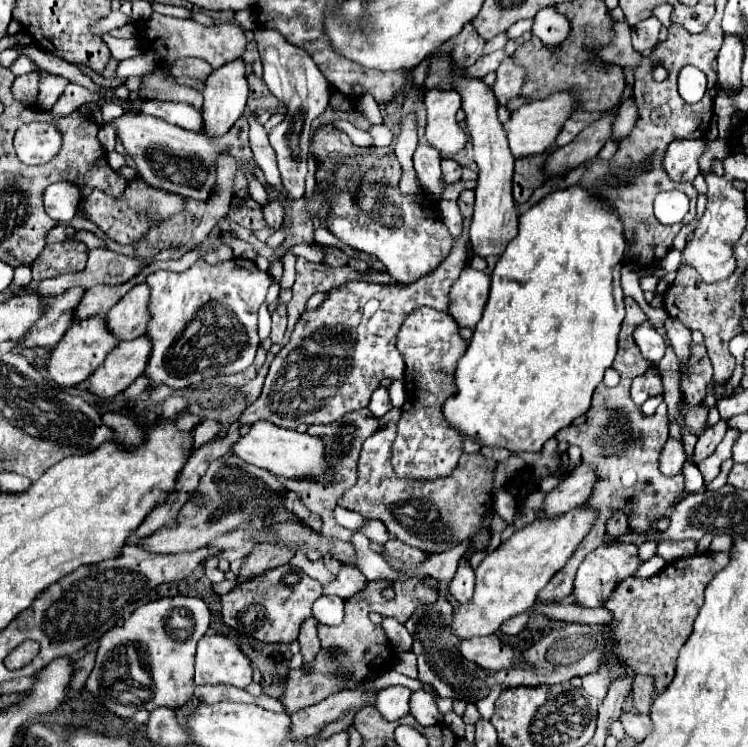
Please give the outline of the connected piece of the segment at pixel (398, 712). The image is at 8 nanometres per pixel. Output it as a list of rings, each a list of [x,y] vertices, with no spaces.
[[[390,686],[378,692],[378,704],[376,710],[386,720],[400,720],[410,714],[410,696],[412,690],[406,686]]]

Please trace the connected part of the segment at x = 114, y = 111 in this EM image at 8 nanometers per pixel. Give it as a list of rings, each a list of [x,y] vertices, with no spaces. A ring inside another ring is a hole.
[[[100,103],[102,117],[103,117],[103,124],[108,124],[114,118],[118,118],[123,115],[124,110],[119,105],[114,103]]]

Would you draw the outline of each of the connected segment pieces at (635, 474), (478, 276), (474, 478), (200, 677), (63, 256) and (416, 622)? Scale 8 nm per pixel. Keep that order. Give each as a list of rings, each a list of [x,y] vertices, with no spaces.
[[[626,298],[624,306],[626,306],[626,318],[620,328],[618,352],[616,352],[616,358],[612,364],[612,368],[620,374],[620,384],[614,388],[600,384],[594,392],[592,408],[590,408],[590,412],[586,412],[586,416],[588,416],[586,424],[562,428],[562,432],[558,432],[558,436],[556,436],[556,440],[568,440],[568,444],[580,446],[582,462],[588,462],[598,470],[598,484],[594,488],[588,504],[592,508],[598,508],[600,518],[598,518],[598,524],[594,526],[594,532],[590,532],[590,536],[586,536],[586,542],[582,542],[582,548],[570,558],[570,564],[566,564],[566,568],[562,568],[562,572],[558,572],[558,576],[554,576],[554,580],[550,580],[550,584],[546,584],[546,588],[542,588],[542,592],[538,594],[538,600],[536,600],[538,604],[556,604],[556,602],[564,600],[570,594],[574,574],[576,574],[578,566],[582,564],[582,560],[588,554],[592,554],[596,548],[618,542],[618,540],[606,538],[606,520],[616,510],[624,512],[630,518],[632,528],[644,528],[644,530],[636,530],[636,532],[646,534],[656,520],[666,516],[666,512],[676,504],[676,500],[684,492],[682,472],[680,472],[680,476],[674,476],[674,478],[668,478],[660,472],[660,454],[668,440],[668,406],[660,404],[656,408],[656,412],[646,418],[646,416],[642,416],[640,408],[636,404],[632,404],[632,400],[630,400],[632,378],[640,376],[646,368],[644,364],[648,364],[642,358],[642,354],[638,352],[638,344],[634,340],[634,330],[638,328],[636,324],[646,320],[646,314],[638,306],[638,302],[632,298]]]
[[[466,264],[460,278],[450,288],[448,312],[460,326],[474,328],[482,318],[482,310],[486,306],[488,296],[490,296],[490,276]]]
[[[396,424],[390,428],[380,428],[362,446],[362,456],[358,460],[358,482],[342,494],[340,506],[358,512],[364,518],[382,520],[388,534],[408,546],[416,546],[428,552],[444,552],[460,544],[470,536],[478,522],[492,508],[492,470],[494,460],[482,454],[464,454],[456,470],[446,480],[436,480],[434,484],[402,480],[394,476],[390,464],[390,446],[396,438]]]
[[[206,634],[198,642],[196,652],[196,674],[194,684],[196,686],[236,686],[246,688],[252,682],[252,666],[248,656],[240,650],[240,646],[222,634]]]
[[[72,240],[46,246],[38,260],[32,262],[32,278],[36,282],[46,278],[56,278],[66,272],[76,272],[80,266],[86,266],[88,248],[84,244],[76,244]]]
[[[440,596],[436,604],[418,608],[418,612],[414,612],[414,616],[410,616],[406,622],[406,628],[414,640],[412,652],[418,656],[418,678],[426,684],[432,684],[438,696],[478,702],[490,694],[490,686],[486,684],[486,670],[476,662],[466,660],[458,650],[462,638],[458,638],[452,630],[452,606],[444,600],[444,596]]]

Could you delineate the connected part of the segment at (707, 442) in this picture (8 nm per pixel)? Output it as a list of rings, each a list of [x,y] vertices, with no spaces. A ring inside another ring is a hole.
[[[720,420],[720,422],[718,422],[718,424],[714,424],[714,426],[710,426],[710,428],[700,436],[700,440],[696,442],[696,450],[694,450],[694,452],[696,452],[696,456],[692,457],[692,461],[698,464],[711,454],[714,454],[716,446],[722,442],[727,429],[728,426],[726,426],[726,422],[724,422],[724,420]]]

